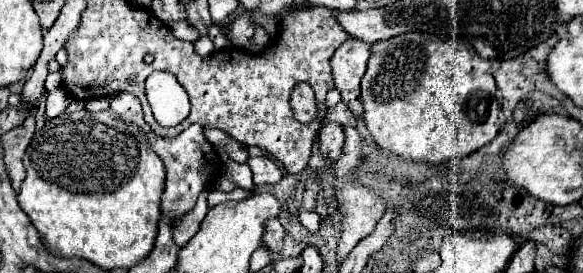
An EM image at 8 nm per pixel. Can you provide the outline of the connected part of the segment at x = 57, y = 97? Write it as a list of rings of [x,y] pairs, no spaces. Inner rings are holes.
[[[61,88],[53,90],[51,94],[47,94],[47,106],[45,106],[45,118],[55,118],[59,116],[67,104],[71,102],[71,96],[67,92],[63,92]]]

